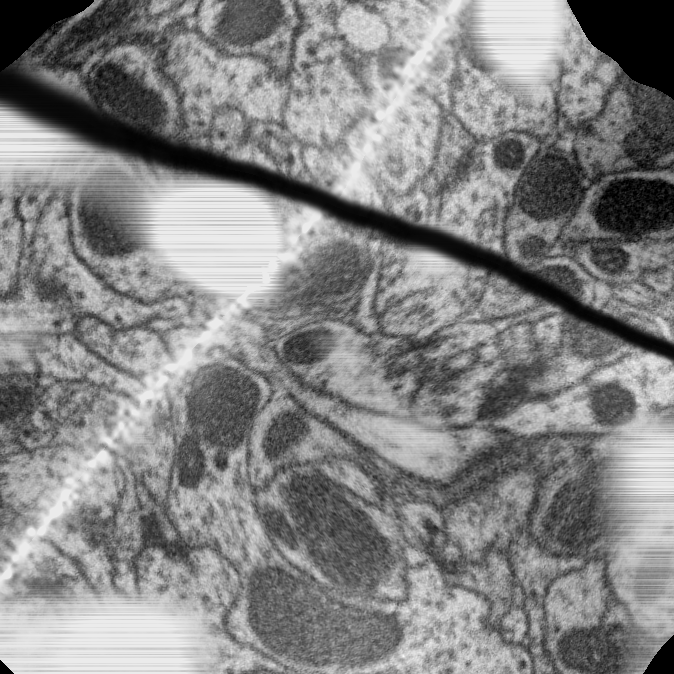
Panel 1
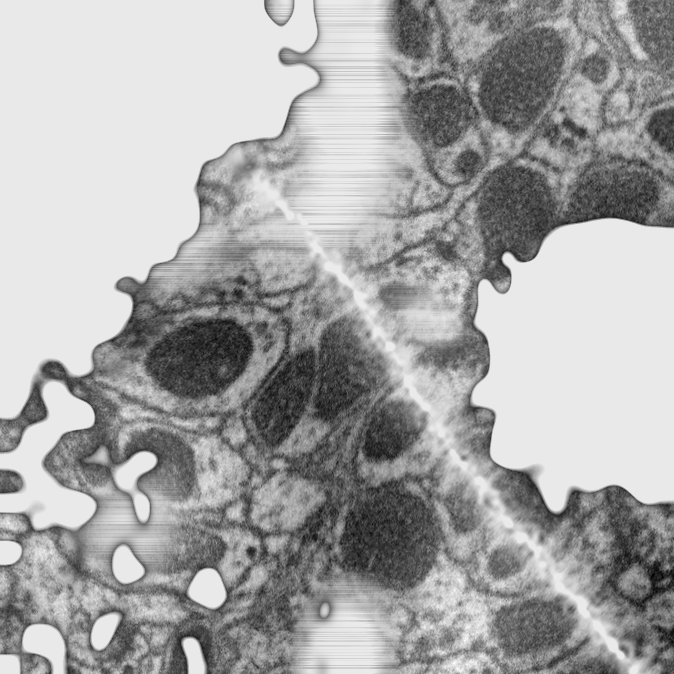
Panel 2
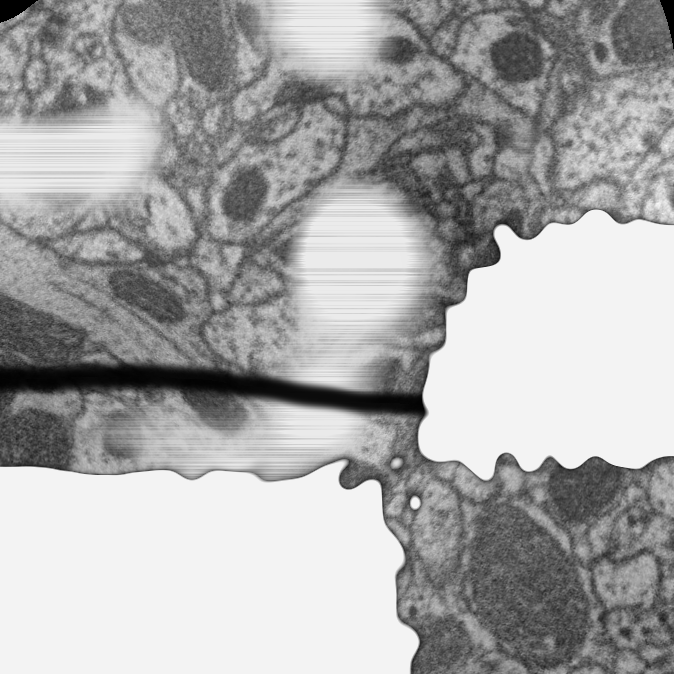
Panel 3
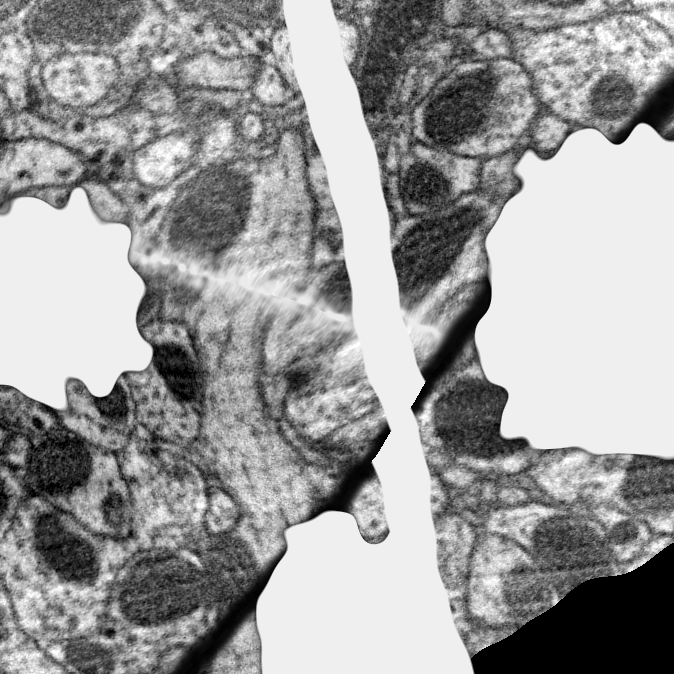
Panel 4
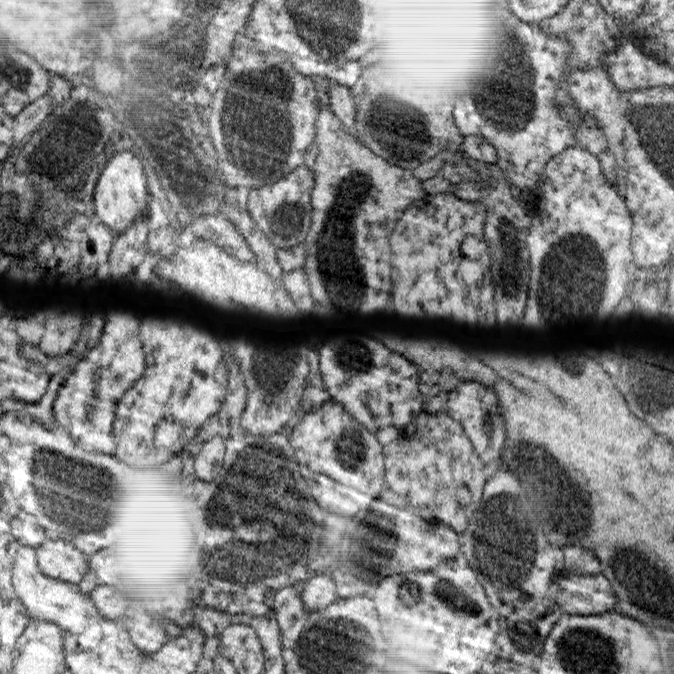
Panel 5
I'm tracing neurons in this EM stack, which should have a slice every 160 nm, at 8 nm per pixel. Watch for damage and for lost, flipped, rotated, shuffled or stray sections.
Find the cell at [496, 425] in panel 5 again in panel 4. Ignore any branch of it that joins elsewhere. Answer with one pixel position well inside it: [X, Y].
[223, 509]

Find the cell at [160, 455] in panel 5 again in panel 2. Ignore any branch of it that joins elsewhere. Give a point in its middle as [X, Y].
[279, 270]

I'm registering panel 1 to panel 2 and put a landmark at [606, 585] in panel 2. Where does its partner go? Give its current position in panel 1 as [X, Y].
[401, 661]

